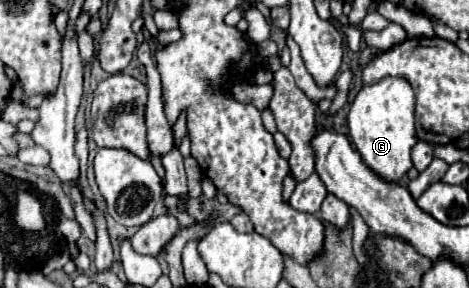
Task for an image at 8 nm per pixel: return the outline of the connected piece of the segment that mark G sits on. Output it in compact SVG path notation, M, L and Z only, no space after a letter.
M386 77L374 85L364 85L350 107L348 129L364 165L384 181L398 183L412 169L410 149L418 141L414 129L414 91L408 81Z

